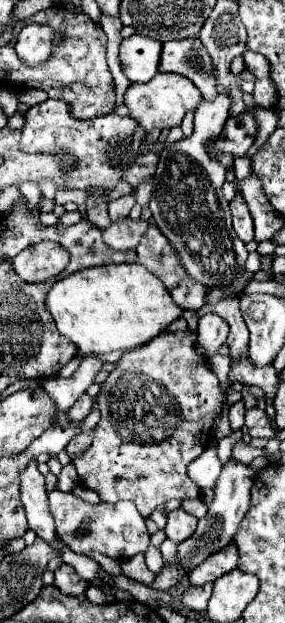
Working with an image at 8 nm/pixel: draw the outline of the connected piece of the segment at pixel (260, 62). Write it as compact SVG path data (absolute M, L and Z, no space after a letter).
M247 49L247 51L243 53L243 61L245 61L245 67L247 67L257 79L269 77L269 63L267 63L267 57L265 57L265 55L259 55L259 53Z

